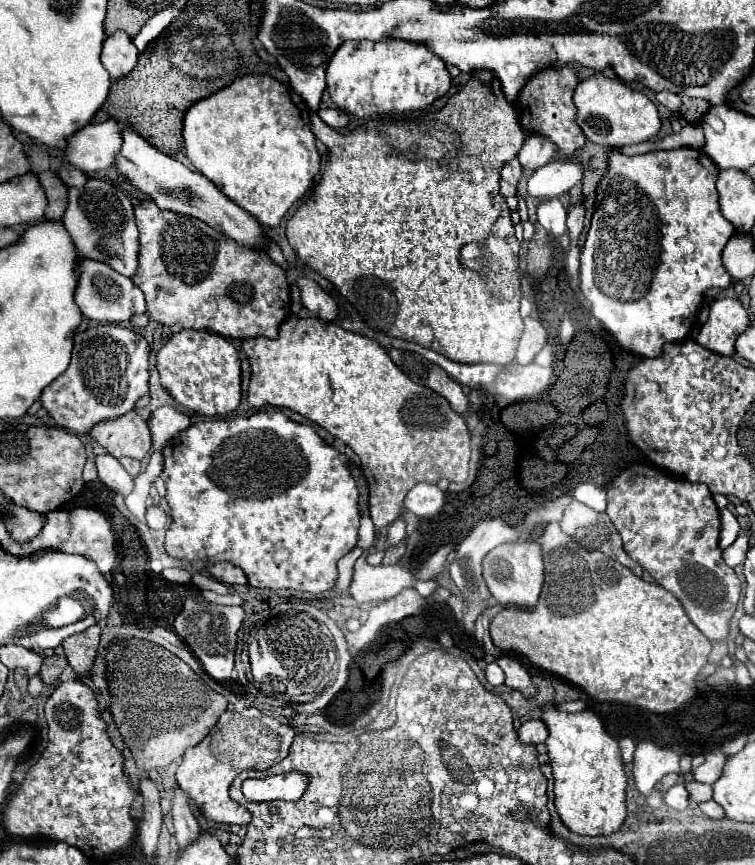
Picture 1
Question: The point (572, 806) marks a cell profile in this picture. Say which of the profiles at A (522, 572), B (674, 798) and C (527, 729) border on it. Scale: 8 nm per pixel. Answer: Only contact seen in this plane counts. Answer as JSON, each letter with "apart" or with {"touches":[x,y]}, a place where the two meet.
{"A":"apart","B":"apart","C":{"touches":[546,729]}}

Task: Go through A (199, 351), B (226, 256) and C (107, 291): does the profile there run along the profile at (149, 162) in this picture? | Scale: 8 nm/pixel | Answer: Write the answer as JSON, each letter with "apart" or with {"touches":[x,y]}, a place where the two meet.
{"A":"apart","B":{"touches":[207,224]},"C":"apart"}

